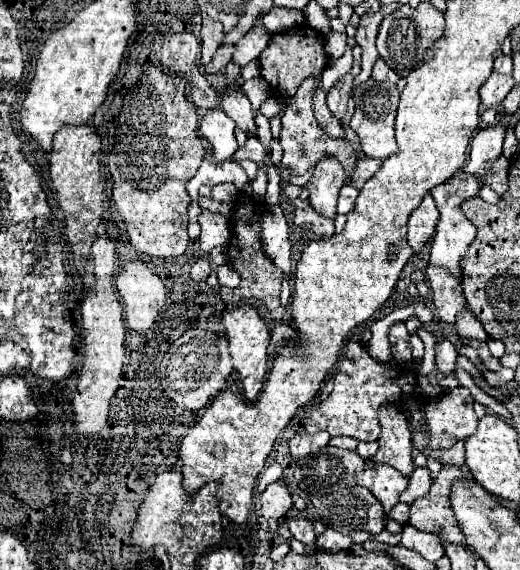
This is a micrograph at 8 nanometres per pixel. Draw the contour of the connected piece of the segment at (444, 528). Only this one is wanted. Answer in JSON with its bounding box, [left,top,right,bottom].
[409,466,473,552]

